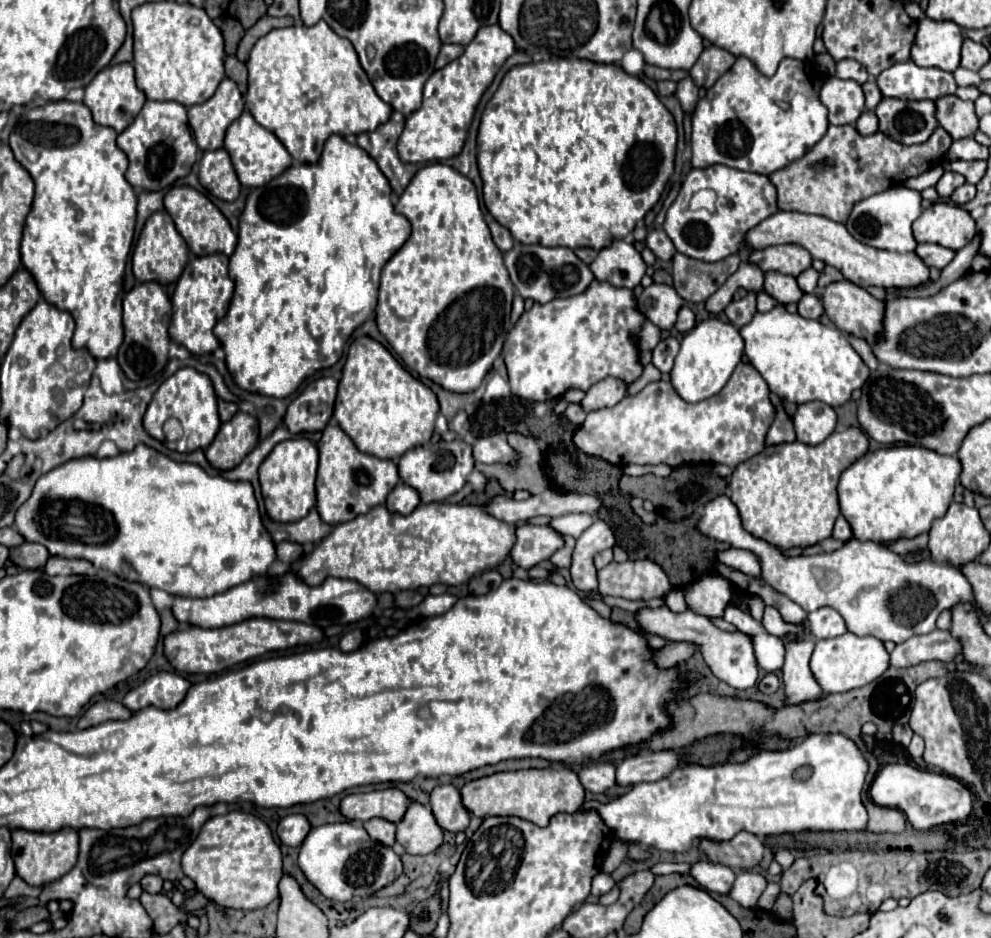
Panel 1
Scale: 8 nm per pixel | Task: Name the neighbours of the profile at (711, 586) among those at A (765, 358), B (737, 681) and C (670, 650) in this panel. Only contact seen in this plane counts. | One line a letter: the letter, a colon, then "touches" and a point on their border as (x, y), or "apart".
A: apart
B: touches (698, 613)
C: apart

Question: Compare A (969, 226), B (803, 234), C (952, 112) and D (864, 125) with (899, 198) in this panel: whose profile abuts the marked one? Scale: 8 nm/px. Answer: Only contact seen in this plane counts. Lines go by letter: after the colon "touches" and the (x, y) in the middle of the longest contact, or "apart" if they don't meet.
A: touches (912, 228)
B: touches (874, 247)
C: apart
D: apart

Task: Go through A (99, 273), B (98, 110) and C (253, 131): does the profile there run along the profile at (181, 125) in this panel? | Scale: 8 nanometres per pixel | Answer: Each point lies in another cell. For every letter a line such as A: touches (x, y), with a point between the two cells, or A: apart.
A: touches (127, 163)
B: touches (135, 118)
C: apart

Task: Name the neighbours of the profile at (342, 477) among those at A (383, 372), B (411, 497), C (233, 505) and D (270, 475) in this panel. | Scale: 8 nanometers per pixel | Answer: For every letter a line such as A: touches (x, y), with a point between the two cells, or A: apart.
A: touches (359, 449)
B: touches (390, 491)
C: apart
D: touches (316, 474)

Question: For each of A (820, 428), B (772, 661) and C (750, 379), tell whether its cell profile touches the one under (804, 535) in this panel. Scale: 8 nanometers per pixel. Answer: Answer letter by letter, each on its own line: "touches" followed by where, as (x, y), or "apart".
A: touches (816, 443)
B: apart
C: touches (749, 458)

